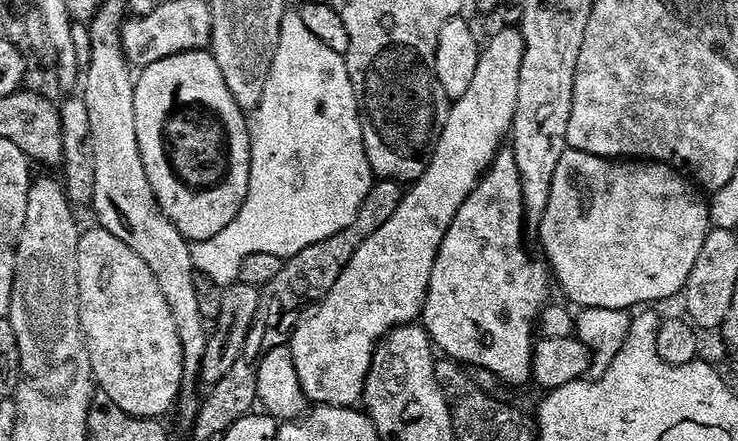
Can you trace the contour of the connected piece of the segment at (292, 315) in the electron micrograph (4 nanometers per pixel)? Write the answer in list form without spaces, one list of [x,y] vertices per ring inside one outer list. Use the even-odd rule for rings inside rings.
[[[369,198],[364,201],[358,218],[345,232],[318,242],[291,257],[285,263],[282,274],[278,274],[278,278],[274,278],[274,282],[265,286],[260,294],[260,305],[258,314],[252,323],[252,332],[248,336],[246,352],[249,357],[259,358],[267,349],[291,345],[292,335],[296,333],[305,313],[328,297],[330,290],[334,290],[338,278],[342,278],[350,258],[354,258],[358,253],[359,247],[376,231],[381,230],[382,226],[385,226],[386,222],[394,217],[394,214],[398,213],[401,203],[399,199],[376,199]]]

